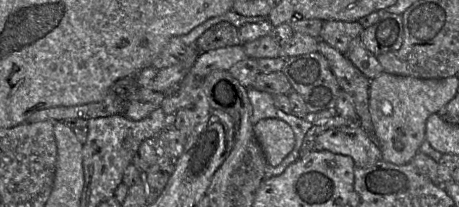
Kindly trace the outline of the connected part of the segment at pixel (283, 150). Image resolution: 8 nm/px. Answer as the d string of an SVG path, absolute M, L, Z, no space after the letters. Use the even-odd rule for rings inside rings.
M262 119L255 124L253 131L271 167L279 166L295 146L292 128L280 119Z

